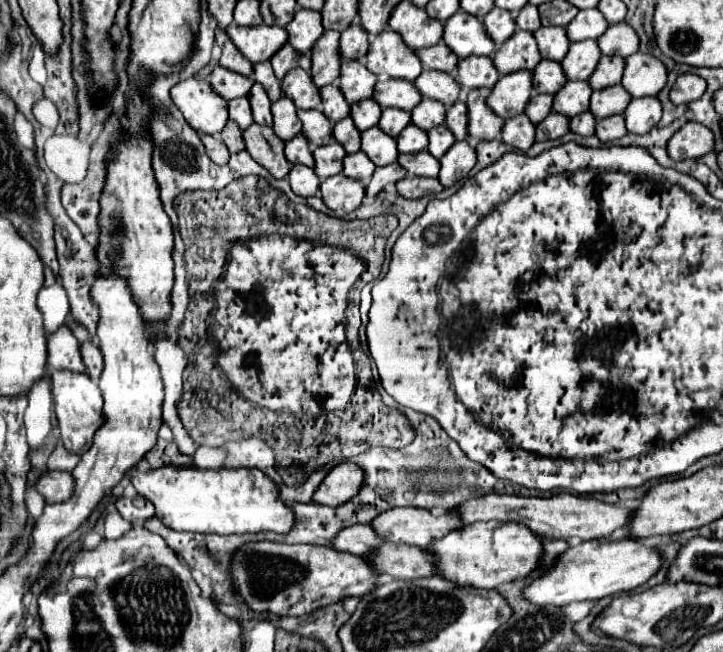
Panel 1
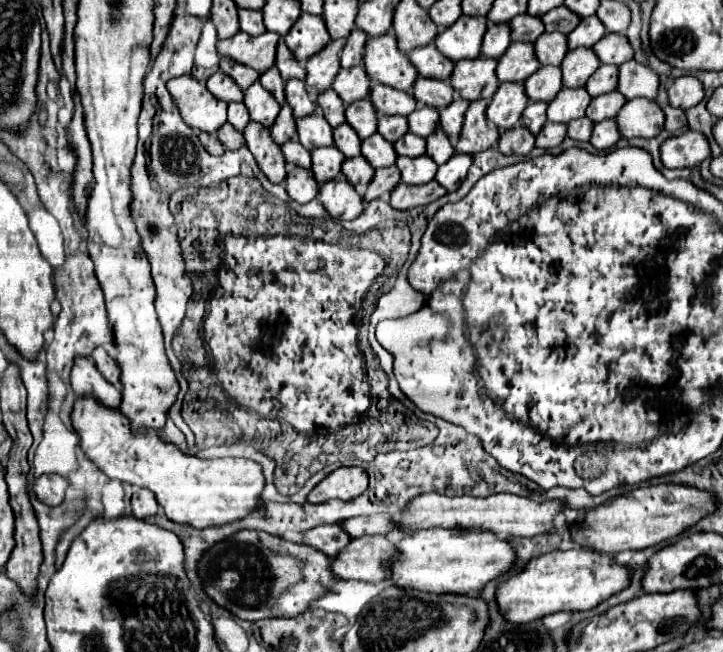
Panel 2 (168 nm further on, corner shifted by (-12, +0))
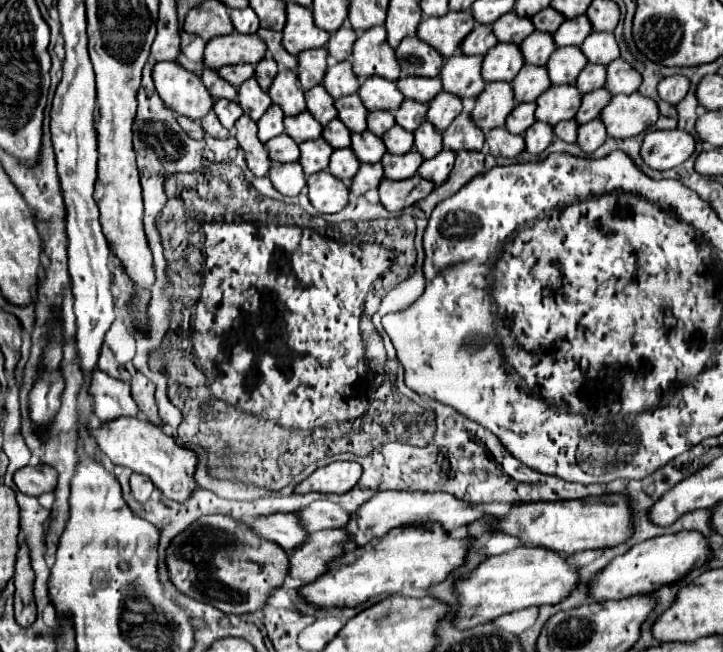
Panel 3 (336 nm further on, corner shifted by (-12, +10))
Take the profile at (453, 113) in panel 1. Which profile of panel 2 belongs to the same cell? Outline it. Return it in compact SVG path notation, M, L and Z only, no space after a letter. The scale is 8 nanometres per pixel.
M454 98L452 104L448 104L444 110L440 110L440 128L446 132L448 140L452 144L456 144L456 138L460 136L460 126L462 126L462 120L464 120L464 112L468 108L470 102L464 102L462 98Z

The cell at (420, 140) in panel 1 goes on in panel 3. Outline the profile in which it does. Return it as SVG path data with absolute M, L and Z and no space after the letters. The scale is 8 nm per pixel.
M398 124L394 128L390 128L384 136L382 136L388 152L392 154L406 154L412 150L412 132L404 132L404 128L400 128Z

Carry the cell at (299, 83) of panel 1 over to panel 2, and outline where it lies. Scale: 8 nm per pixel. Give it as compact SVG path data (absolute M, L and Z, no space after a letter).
M288 80L286 86L286 104L292 108L294 118L302 118L308 114L314 114L316 110L316 102L310 100L308 92L304 90L304 82L302 80Z

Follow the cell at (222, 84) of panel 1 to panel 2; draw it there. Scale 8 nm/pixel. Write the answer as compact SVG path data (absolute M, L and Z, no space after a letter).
M218 72L212 74L206 82L206 88L224 102L242 102L242 90L236 86L236 82L232 82L232 78L226 78L226 74Z

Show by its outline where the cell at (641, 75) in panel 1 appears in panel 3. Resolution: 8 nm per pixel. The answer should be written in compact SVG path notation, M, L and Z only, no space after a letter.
M616 58L612 64L608 64L608 78L606 88L612 94L632 94L640 88L642 76L636 68L632 68L626 60Z

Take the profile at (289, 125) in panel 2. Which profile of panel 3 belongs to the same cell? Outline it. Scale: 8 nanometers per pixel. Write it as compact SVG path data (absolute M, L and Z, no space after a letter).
M272 104L258 122L258 138L262 142L268 142L270 138L282 132L284 132L284 112L282 108L276 108L276 104Z

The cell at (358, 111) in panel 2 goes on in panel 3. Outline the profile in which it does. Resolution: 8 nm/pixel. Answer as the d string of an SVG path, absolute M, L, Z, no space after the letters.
M350 94L336 100L338 118L350 128L350 132L364 132L366 130L366 118L368 110L364 108L358 94Z

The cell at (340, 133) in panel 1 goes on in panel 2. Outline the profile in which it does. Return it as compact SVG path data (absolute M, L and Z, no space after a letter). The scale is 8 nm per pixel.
M342 124L338 128L334 128L334 146L346 156L360 156L360 138L354 134L354 130L348 124Z

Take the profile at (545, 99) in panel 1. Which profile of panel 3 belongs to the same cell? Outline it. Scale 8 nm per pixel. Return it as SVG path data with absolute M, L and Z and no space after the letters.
M520 102L512 114L506 120L506 128L512 134L524 134L532 124L534 124L534 112L536 112L536 104L534 102Z

